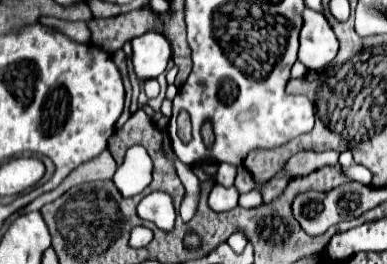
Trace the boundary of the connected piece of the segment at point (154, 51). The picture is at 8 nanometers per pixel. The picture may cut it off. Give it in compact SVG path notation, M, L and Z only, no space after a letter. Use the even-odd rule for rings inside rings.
M148 31L142 37L132 39L132 63L138 79L146 81L150 77L158 77L162 71L166 71L166 65L170 61L172 49L170 43L162 33Z

